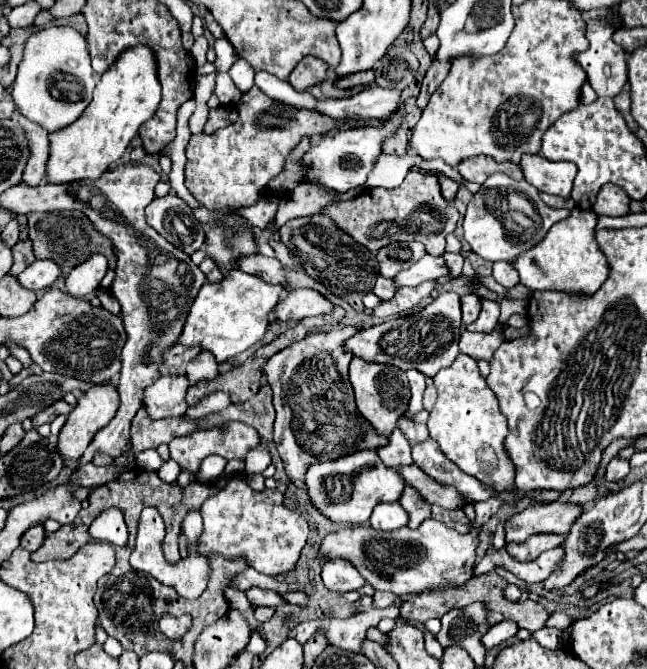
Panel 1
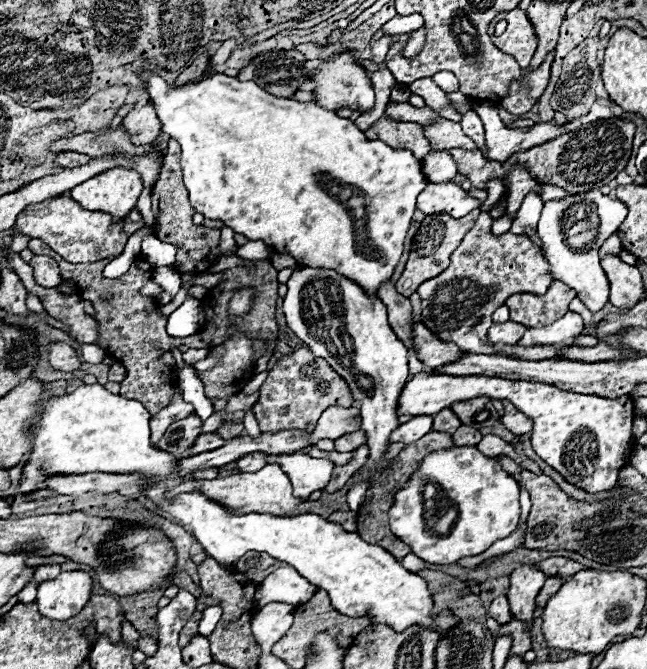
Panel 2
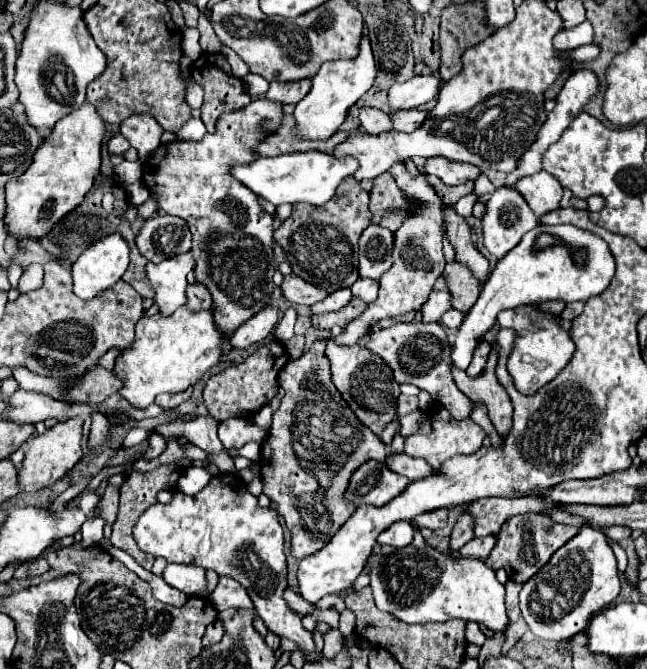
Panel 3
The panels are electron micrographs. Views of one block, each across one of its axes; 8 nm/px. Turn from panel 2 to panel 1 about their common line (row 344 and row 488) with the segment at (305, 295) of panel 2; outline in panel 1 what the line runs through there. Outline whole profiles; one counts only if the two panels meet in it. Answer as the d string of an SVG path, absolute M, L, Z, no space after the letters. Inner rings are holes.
M362 450L340 460L312 464L306 474L306 490L312 504L332 522L340 524L364 524L376 504L396 502L404 486L404 478L394 468L384 466L376 450Z

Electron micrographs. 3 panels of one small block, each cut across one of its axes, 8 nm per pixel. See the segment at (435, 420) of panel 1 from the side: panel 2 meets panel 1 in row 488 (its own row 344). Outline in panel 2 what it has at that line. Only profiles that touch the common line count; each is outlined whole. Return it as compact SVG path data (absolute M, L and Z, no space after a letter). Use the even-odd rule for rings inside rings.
M508 320L504 324L494 324L488 330L488 340L496 348L502 348L506 344L518 344L518 340L524 336L524 332L526 332L526 328L522 324L516 324L516 322Z

